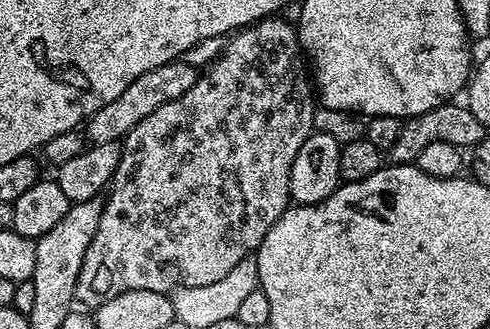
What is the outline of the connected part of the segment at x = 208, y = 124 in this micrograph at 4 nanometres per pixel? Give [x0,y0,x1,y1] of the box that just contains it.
[77,16,316,308]

